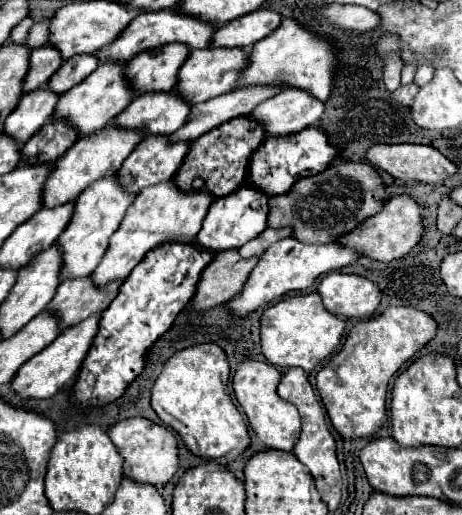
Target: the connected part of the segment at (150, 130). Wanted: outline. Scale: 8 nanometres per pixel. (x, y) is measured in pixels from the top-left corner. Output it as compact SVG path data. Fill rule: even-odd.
M149 92L137 96L129 108L109 124L117 124L117 128L137 128L149 136L169 136L185 124L189 110L175 92Z

